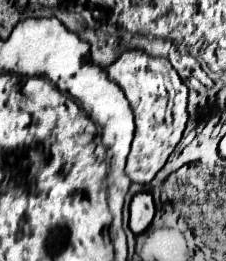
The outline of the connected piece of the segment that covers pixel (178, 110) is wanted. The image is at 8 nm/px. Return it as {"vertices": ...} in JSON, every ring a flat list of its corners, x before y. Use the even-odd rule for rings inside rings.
{"vertices":[[124,50,104,70,124,90,136,120,136,134,128,154,126,172,132,182,148,184,166,164,168,156,182,138,188,120,188,88,166,58,150,58,144,50]]}

